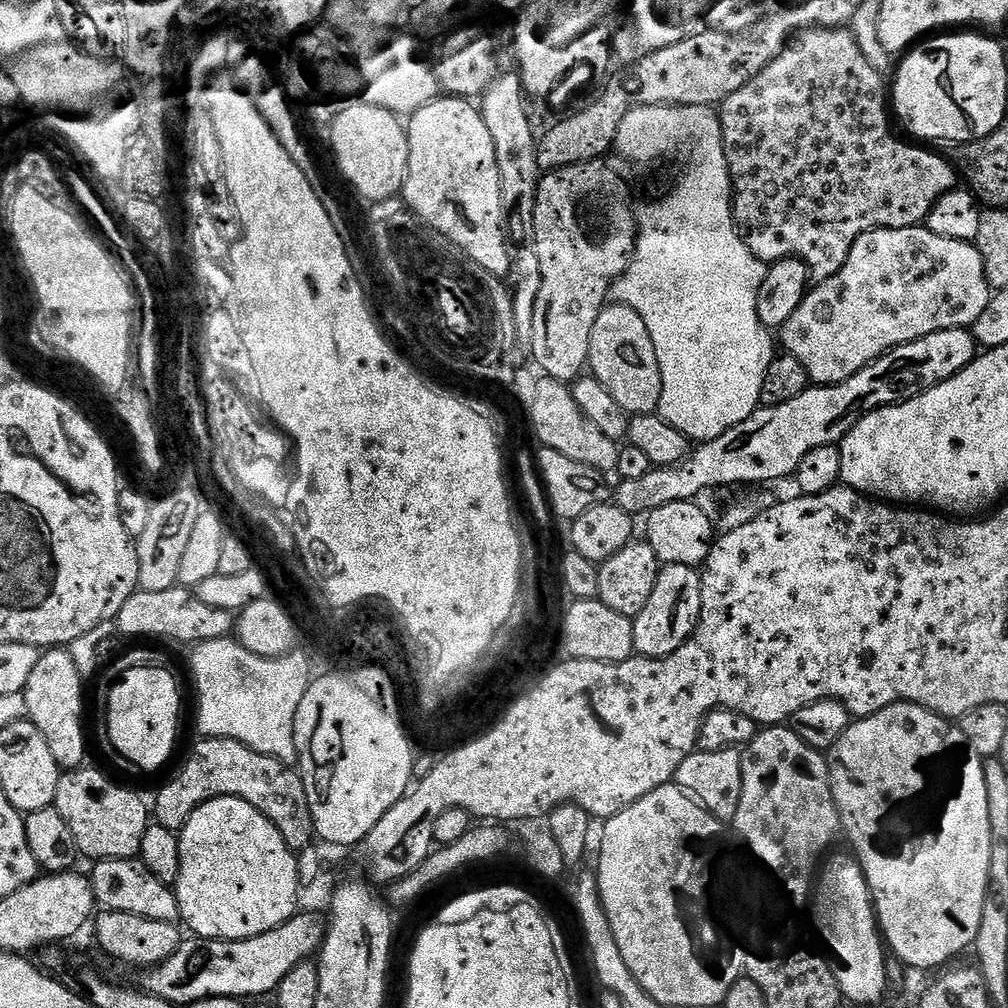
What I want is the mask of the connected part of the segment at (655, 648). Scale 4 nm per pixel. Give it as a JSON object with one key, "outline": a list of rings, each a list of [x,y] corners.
{"outline":[[[663,565],[658,582],[654,582],[654,594],[650,594],[650,602],[646,602],[642,614],[638,614],[632,621],[635,655],[650,660],[672,656],[674,650],[682,647],[694,634],[703,605],[700,572],[690,566]]]}

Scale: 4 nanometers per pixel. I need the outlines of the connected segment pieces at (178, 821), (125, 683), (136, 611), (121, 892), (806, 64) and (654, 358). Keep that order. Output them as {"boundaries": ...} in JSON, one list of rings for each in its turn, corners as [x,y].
{"boundaries":[[[[209,736],[197,741],[189,750],[180,773],[169,784],[161,786],[156,796],[156,808],[154,804],[155,823],[178,834],[199,804],[229,796],[250,802],[254,810],[270,818],[293,852],[299,854],[313,847],[317,835],[314,814],[310,814],[310,798],[306,798],[306,786],[291,763],[258,754],[258,750],[250,750],[250,746],[237,740]]],[[[167,667],[139,668],[123,673],[119,677],[120,681],[112,688],[112,693],[108,696],[108,740],[116,747],[116,752],[124,760],[129,760],[136,768],[141,768],[144,772],[156,772],[172,756],[172,751],[176,748],[176,731],[180,728],[180,688],[176,685],[176,680],[166,670]]],[[[175,587],[161,592],[137,592],[116,615],[115,627],[121,636],[169,636],[180,644],[195,646],[202,642],[225,639],[233,631],[233,613],[214,610],[196,596],[195,591]]],[[[138,858],[131,860],[98,860],[91,865],[90,879],[94,898],[101,909],[110,912],[125,912],[126,914],[138,914],[138,918],[150,918],[154,922],[166,922],[179,925],[180,907],[175,891],[169,885],[158,882],[150,870]]],[[[811,28],[811,29],[809,29],[809,30],[808,30],[808,31],[806,31],[806,32],[802,32],[802,33],[799,33],[799,35],[797,35],[797,36],[796,36],[796,37],[795,37],[795,38],[793,38],[793,39],[791,39],[791,40],[789,40],[789,42],[788,42],[788,46],[787,46],[787,48],[785,48],[785,49],[784,49],[784,52],[783,52],[783,53],[782,53],[782,54],[778,54],[778,58],[774,58],[774,62],[770,62],[770,66],[766,66],[766,70],[762,70],[762,74],[758,74],[758,78],[754,78],[754,82],[748,82],[748,83],[747,83],[747,84],[746,84],[746,86],[742,86],[742,90],[738,90],[738,94],[732,94],[732,95],[731,95],[731,96],[730,96],[730,98],[726,98],[726,99],[725,99],[725,100],[724,100],[724,103],[723,103],[723,104],[721,104],[721,105],[719,105],[719,108],[718,108],[718,115],[719,115],[719,117],[720,117],[720,129],[721,129],[721,130],[722,130],[722,138],[723,138],[723,139],[724,139],[724,153],[725,153],[725,154],[726,154],[726,162],[727,162],[727,163],[728,163],[728,169],[729,169],[729,170],[730,170],[730,174],[731,174],[731,175],[732,175],[732,195],[733,195],[733,198],[732,198],[732,216],[733,216],[733,217],[734,217],[734,218],[735,218],[735,220],[736,220],[736,227],[737,227],[737,228],[739,228],[739,230],[740,230],[740,237],[741,237],[741,238],[742,238],[742,239],[744,239],[744,241],[745,241],[745,242],[746,242],[746,246],[747,246],[747,247],[748,247],[748,248],[749,248],[749,249],[750,249],[750,250],[751,250],[751,252],[753,252],[753,253],[754,253],[754,254],[755,254],[755,255],[756,255],[756,257],[757,257],[757,258],[759,258],[759,260],[762,260],[762,261],[765,261],[765,262],[775,262],[775,261],[778,261],[778,260],[790,260],[790,259],[794,259],[794,260],[801,260],[801,262],[803,262],[803,263],[804,263],[804,265],[806,265],[806,267],[808,267],[808,275],[809,275],[809,277],[811,277],[811,279],[812,279],[812,280],[813,280],[813,281],[816,281],[816,282],[819,282],[819,281],[822,281],[822,280],[825,280],[825,279],[826,279],[826,278],[830,278],[830,277],[831,277],[831,276],[833,276],[833,275],[834,275],[834,274],[838,274],[838,270],[842,270],[842,266],[846,266],[846,258],[850,258],[850,250],[851,250],[851,249],[852,249],[852,247],[853,247],[853,246],[854,246],[854,244],[855,244],[855,243],[856,243],[856,242],[858,242],[858,238],[862,238],[862,234],[866,234],[866,233],[867,233],[867,232],[873,232],[873,231],[874,231],[874,230],[878,230],[878,229],[879,229],[879,228],[915,228],[915,227],[917,227],[917,226],[920,226],[920,225],[923,225],[923,224],[924,224],[924,223],[925,223],[925,221],[927,221],[927,219],[928,219],[928,215],[929,215],[929,214],[931,214],[931,212],[932,212],[932,207],[933,207],[933,206],[934,206],[934,205],[935,205],[935,204],[937,204],[937,202],[938,202],[938,201],[939,201],[939,200],[940,200],[940,199],[941,199],[941,198],[942,198],[942,197],[943,197],[943,196],[945,196],[945,194],[947,194],[947,192],[950,192],[950,191],[953,191],[953,189],[955,189],[955,188],[956,188],[956,187],[957,187],[957,184],[958,184],[958,173],[957,173],[957,171],[956,171],[956,169],[955,169],[955,167],[953,167],[953,165],[952,165],[952,164],[951,164],[951,163],[949,163],[949,161],[948,161],[948,160],[947,160],[947,159],[945,159],[945,157],[944,157],[944,160],[945,160],[945,161],[944,161],[944,160],[943,160],[943,158],[942,158],[942,157],[940,157],[940,156],[935,156],[935,154],[934,154],[934,153],[932,153],[932,152],[923,152],[923,150],[922,150],[922,149],[920,149],[920,148],[911,148],[911,146],[910,146],[910,145],[908,145],[908,144],[903,144],[903,142],[902,142],[902,141],[900,141],[900,140],[896,140],[896,136],[895,136],[895,134],[894,134],[894,133],[892,133],[892,128],[891,128],[891,126],[890,126],[890,125],[888,125],[888,116],[889,116],[889,120],[890,120],[890,96],[889,96],[889,93],[888,93],[888,92],[887,92],[887,91],[886,91],[886,84],[885,84],[885,88],[884,88],[884,81],[886,81],[886,80],[885,80],[885,77],[884,77],[884,76],[883,76],[883,75],[880,75],[880,73],[879,73],[879,72],[878,72],[878,71],[876,71],[876,70],[874,70],[874,67],[872,67],[872,66],[870,66],[870,64],[869,64],[869,63],[868,63],[868,62],[866,62],[866,56],[864,56],[864,54],[863,54],[863,52],[862,52],[862,50],[860,50],[860,49],[859,49],[859,44],[858,44],[858,42],[857,42],[857,41],[856,41],[856,39],[855,39],[855,37],[854,37],[854,36],[853,36],[853,33],[852,33],[852,32],[851,32],[851,31],[849,31],[849,29],[848,29],[848,28]]],[[[612,302],[598,314],[594,334],[590,334],[588,368],[624,412],[646,416],[659,409],[662,374],[658,370],[658,354],[654,354],[654,342],[650,342],[646,322],[626,305]]]]}

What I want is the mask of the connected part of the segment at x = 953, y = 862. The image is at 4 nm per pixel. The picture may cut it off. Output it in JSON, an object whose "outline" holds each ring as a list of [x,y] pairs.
{"outline":[[[898,703],[878,710],[873,716],[853,719],[852,725],[838,738],[830,750],[830,782],[834,802],[838,806],[843,835],[852,843],[851,851],[860,861],[868,888],[872,891],[872,905],[876,908],[876,921],[884,938],[887,951],[901,960],[904,968],[922,967],[927,970],[943,969],[951,965],[955,956],[971,949],[982,926],[982,910],[992,883],[992,827],[990,826],[990,802],[986,798],[986,774],[984,760],[966,742],[962,730],[951,719],[923,708],[921,704]]]}

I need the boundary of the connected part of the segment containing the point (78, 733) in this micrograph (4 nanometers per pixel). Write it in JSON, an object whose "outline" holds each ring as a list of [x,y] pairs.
{"outline":[[[61,646],[41,651],[38,666],[34,666],[24,687],[27,719],[38,726],[61,770],[79,768],[85,763],[88,744],[84,741],[84,686],[86,680],[80,676],[69,649]]]}

